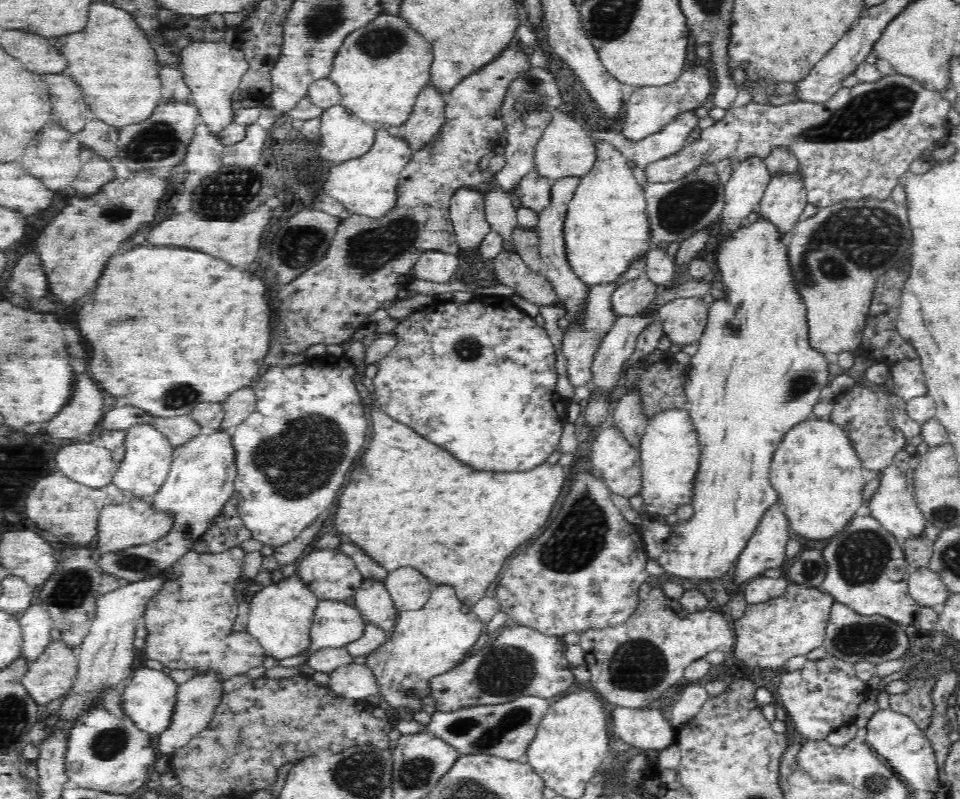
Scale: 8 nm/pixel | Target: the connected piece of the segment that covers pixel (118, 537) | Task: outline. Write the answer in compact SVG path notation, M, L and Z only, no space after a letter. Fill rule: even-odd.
M125 496L125 501L106 503L99 510L97 522L98 548L102 551L119 551L120 549L146 544L161 539L174 525L173 512L163 512L154 507L151 498Z

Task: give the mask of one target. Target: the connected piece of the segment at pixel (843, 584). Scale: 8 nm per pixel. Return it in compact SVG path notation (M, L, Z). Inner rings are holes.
M854 516L842 532L820 542L822 560L826 563L826 572L818 589L830 594L835 602L849 606L856 614L864 616L878 615L895 622L898 626L910 626L915 623L919 605L910 597L906 576L910 569L905 564L899 550L898 538L886 531L878 521L870 516Z

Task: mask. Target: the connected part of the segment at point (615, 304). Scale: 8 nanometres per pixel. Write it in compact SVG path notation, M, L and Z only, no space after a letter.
M646 275L618 286L611 298L613 311L617 316L634 317L656 296L658 288Z

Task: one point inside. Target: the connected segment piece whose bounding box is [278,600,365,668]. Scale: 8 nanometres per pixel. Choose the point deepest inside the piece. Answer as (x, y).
(334, 624)

